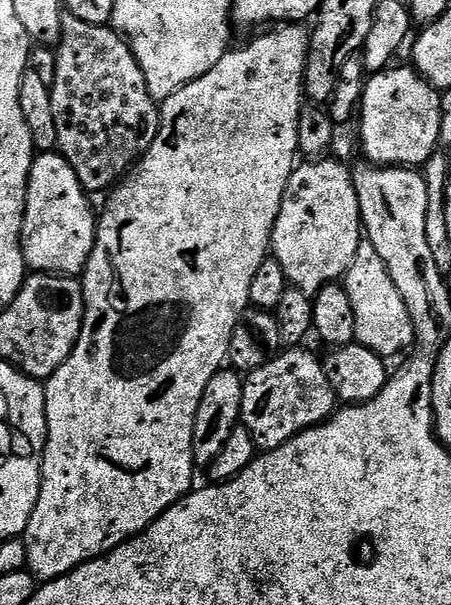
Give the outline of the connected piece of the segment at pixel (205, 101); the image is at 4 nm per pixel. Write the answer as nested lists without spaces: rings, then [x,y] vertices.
[[[281,24],[276,28],[266,29],[264,32],[258,34],[261,35],[259,35],[258,38],[251,39],[246,46],[241,46],[238,50],[237,47],[230,49],[229,53],[223,56],[223,60],[219,60],[219,64],[215,64],[215,68],[211,68],[211,72],[207,72],[203,76],[199,76],[199,80],[195,80],[191,84],[179,88],[170,98],[166,98],[160,103],[161,127],[155,136],[155,140],[151,144],[151,148],[147,148],[145,157],[134,165],[133,169],[125,175],[123,181],[112,187],[111,193],[108,195],[110,198],[105,202],[105,211],[100,211],[99,221],[97,223],[97,239],[93,245],[89,263],[85,265],[83,271],[85,315],[83,316],[83,324],[79,332],[79,340],[75,344],[75,348],[67,361],[65,361],[44,383],[47,436],[45,437],[45,456],[41,460],[41,487],[39,488],[39,500],[35,504],[35,512],[31,512],[31,520],[27,524],[23,535],[23,541],[27,548],[27,569],[29,573],[33,575],[34,579],[52,580],[54,578],[62,578],[62,576],[70,574],[74,568],[81,566],[84,562],[90,562],[92,558],[100,558],[102,554],[109,553],[110,550],[113,550],[119,544],[123,544],[128,538],[142,534],[164,510],[174,506],[180,498],[184,498],[194,485],[193,470],[195,471],[195,463],[193,461],[193,429],[195,428],[195,412],[199,412],[199,400],[203,400],[203,391],[206,390],[207,384],[211,384],[211,376],[215,376],[217,371],[226,365],[229,356],[229,345],[231,344],[231,332],[235,332],[240,314],[250,309],[249,293],[251,292],[251,276],[255,276],[255,272],[259,272],[259,264],[263,264],[263,260],[270,253],[275,220],[279,216],[281,205],[283,204],[283,192],[287,188],[287,180],[292,176],[295,163],[299,158],[297,148],[297,141],[299,140],[299,112],[303,105],[305,61],[309,55],[310,31],[301,24]]]

